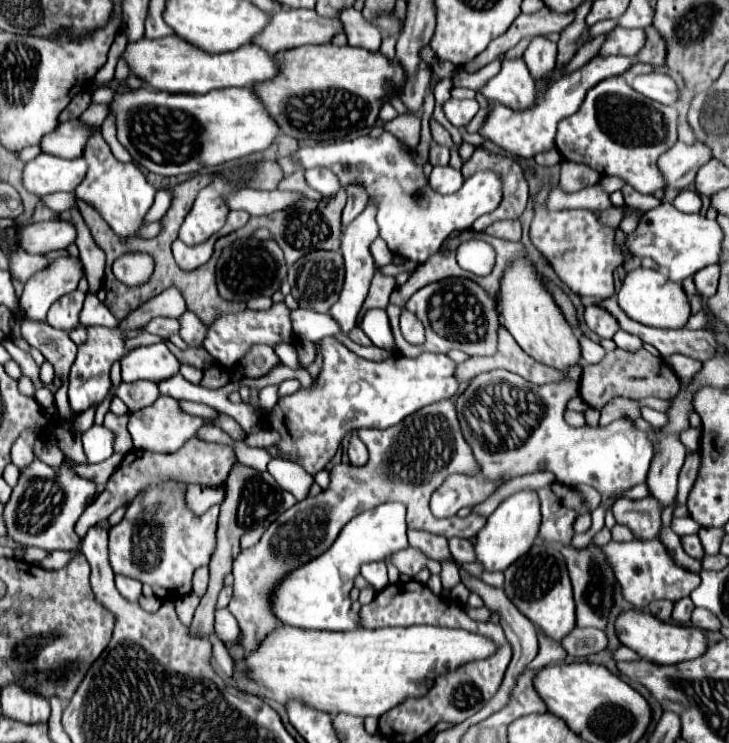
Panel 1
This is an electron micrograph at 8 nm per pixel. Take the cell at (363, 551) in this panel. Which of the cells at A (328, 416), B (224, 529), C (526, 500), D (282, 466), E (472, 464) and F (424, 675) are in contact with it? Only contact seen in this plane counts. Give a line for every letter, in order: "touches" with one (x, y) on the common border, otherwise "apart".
A: apart
B: apart
C: apart
D: apart
E: touches (331, 545)
F: touches (320, 629)

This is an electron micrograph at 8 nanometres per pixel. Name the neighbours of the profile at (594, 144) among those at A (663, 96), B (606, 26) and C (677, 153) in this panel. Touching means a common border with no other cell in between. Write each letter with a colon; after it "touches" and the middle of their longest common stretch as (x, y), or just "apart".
A: touches (648, 97)
B: apart
C: touches (658, 163)

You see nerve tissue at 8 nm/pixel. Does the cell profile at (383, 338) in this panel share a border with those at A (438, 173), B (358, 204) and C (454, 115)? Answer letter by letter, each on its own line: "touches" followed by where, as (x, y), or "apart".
A: apart
B: apart
C: apart

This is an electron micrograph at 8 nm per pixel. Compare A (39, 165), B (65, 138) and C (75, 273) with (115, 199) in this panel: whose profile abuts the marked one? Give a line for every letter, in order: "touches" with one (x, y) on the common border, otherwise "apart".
A: touches (85, 174)
B: touches (87, 142)
C: apart

